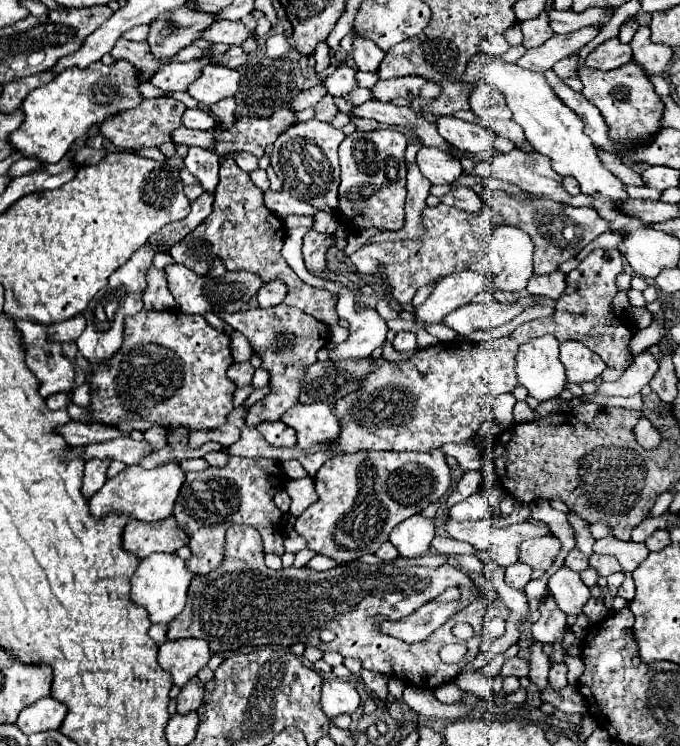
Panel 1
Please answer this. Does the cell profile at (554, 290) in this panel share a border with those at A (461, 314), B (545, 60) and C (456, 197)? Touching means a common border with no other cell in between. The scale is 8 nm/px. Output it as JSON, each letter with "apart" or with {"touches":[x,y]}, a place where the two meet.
{"A":{"touches":[539,294]},"B":"apart","C":"apart"}

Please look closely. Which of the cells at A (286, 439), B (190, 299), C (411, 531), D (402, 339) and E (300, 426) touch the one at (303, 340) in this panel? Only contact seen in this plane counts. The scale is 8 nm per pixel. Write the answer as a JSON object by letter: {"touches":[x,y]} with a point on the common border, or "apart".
{"A":{"touches":[268,420]},"B":{"touches":[232,312]},"C":"apart","D":"apart","E":{"touches":[288,409]}}

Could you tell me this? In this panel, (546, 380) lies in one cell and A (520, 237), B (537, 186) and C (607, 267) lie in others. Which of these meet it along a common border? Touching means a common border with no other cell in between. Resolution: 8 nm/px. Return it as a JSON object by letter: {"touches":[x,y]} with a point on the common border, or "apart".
{"A":"apart","B":"apart","C":{"touches":[542,335]}}

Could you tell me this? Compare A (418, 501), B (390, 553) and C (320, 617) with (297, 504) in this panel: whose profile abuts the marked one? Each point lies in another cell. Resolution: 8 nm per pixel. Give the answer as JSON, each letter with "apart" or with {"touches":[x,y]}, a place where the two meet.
{"A":{"touches":[315,501]},"B":"apart","C":"apart"}

